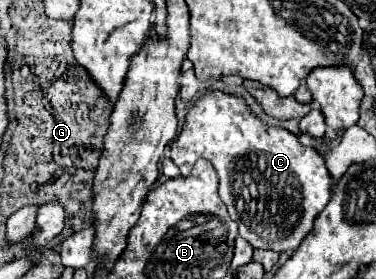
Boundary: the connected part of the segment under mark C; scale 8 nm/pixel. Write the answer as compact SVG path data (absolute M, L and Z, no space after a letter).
M221 90L195 102L179 138L171 144L171 160L179 166L181 176L191 174L197 158L209 160L217 170L219 196L231 220L237 222L239 236L253 248L295 250L331 198L331 176L319 152L303 146L289 130L259 120L241 96Z

